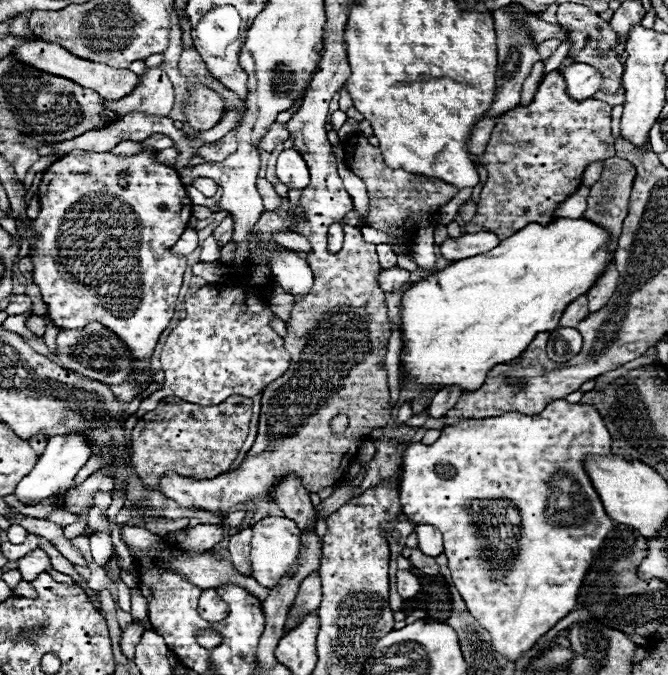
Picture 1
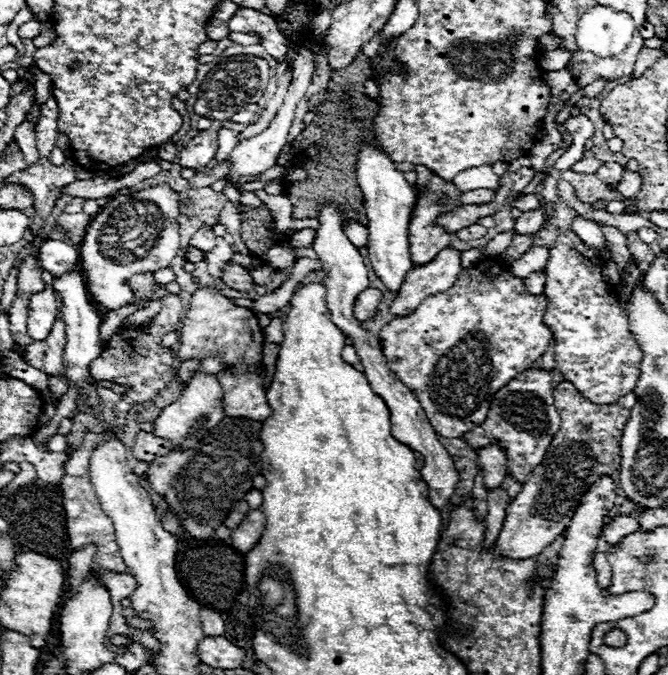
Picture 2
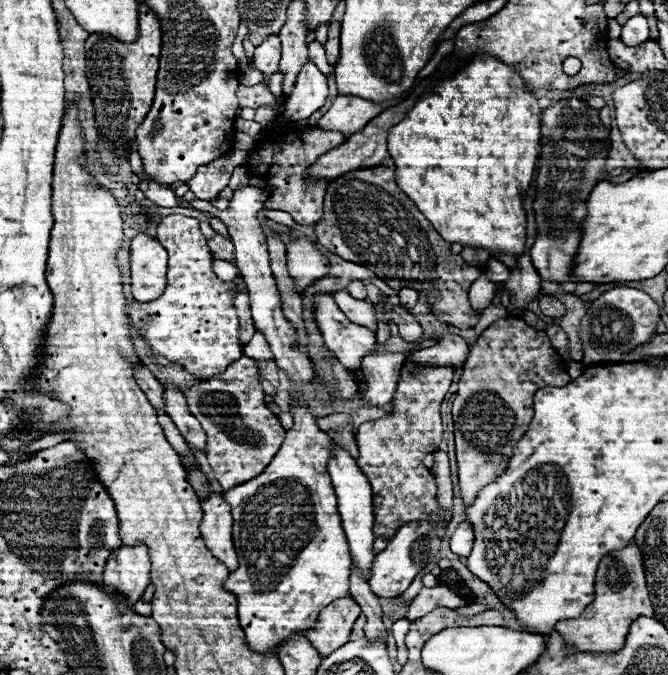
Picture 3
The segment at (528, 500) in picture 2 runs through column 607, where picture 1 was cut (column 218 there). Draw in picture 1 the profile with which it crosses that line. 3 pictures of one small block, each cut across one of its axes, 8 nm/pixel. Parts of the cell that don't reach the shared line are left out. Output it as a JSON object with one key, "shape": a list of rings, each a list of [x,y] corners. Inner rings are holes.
{"shape":[[[166,396],[160,400],[156,410],[146,412],[138,420],[138,424],[132,432],[132,440],[134,440],[132,442],[132,450],[134,450],[132,468],[144,480],[144,484],[148,484],[156,490],[160,486],[160,478],[166,472],[176,472],[178,476],[192,478],[192,480],[216,478],[216,476],[228,472],[230,464],[238,456],[238,452],[248,436],[250,414],[252,414],[252,398],[246,398],[246,396],[230,396],[228,400],[224,400],[222,404],[216,404],[216,406],[198,406],[198,404],[190,404],[186,400],[180,400],[176,396]]]}

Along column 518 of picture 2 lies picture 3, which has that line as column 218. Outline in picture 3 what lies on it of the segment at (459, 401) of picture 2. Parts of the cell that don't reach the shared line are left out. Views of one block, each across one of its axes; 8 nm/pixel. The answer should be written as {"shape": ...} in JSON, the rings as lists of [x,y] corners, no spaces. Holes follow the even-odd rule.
{"shape":[[[182,214],[162,218],[156,238],[170,256],[166,290],[152,302],[134,302],[130,306],[130,318],[154,352],[180,364],[198,376],[198,380],[206,380],[222,374],[236,362],[242,356],[242,348],[238,344],[238,316],[232,304],[232,296],[236,294],[234,284],[222,282],[212,272],[212,252],[198,224],[196,218]]]}

